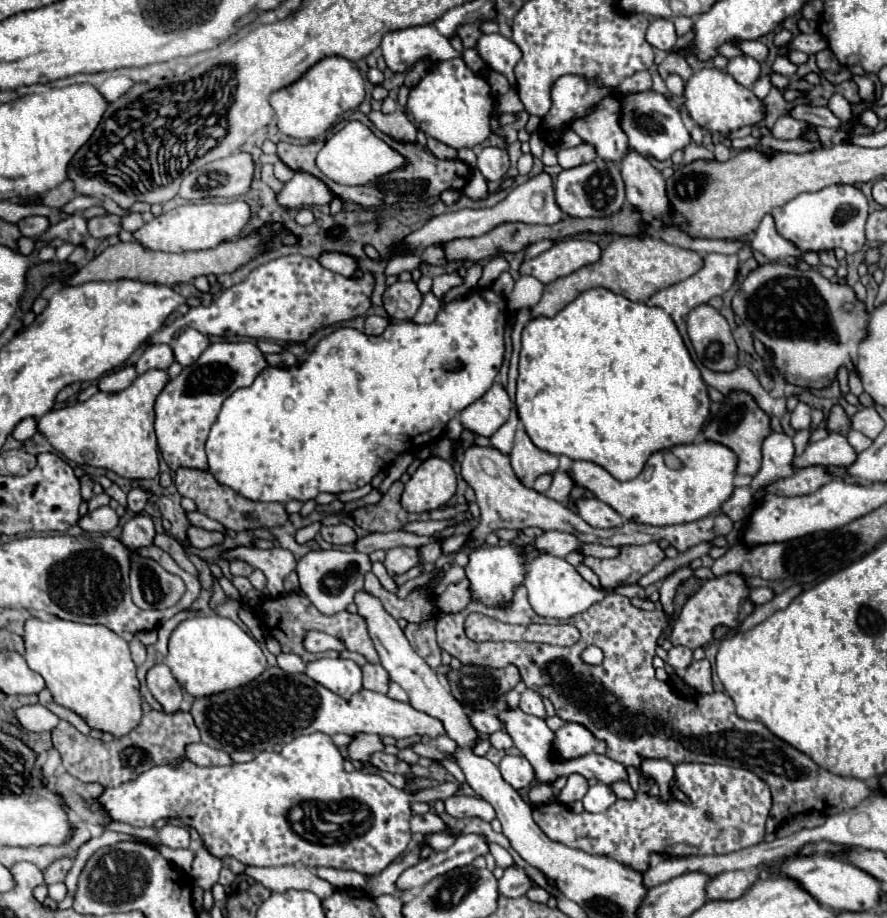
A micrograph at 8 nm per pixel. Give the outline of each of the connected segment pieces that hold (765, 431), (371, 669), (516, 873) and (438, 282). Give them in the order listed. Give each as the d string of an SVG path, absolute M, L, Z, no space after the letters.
M735 390L735 392L729 392L725 396L725 400L721 402L719 412L707 424L703 434L705 434L707 440L719 442L719 444L731 448L739 456L739 466L737 466L739 476L743 476L743 474L753 476L761 468L761 444L771 434L771 420L767 416L767 412L763 412L755 404L753 396L747 396L747 392Z
M367 662L363 666L363 688L385 694L387 692L387 684L389 684L389 674L385 672L385 668L381 664Z
M507 868L499 880L499 894L507 898L519 898L533 886L533 880L523 868Z
M451 272L451 274L441 274L437 278L433 278L433 294L437 298L443 298L443 294L455 286L461 286L463 284L463 278L459 276L459 272Z

